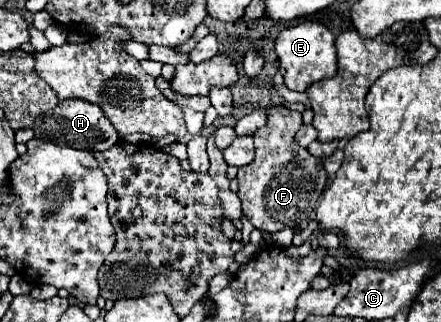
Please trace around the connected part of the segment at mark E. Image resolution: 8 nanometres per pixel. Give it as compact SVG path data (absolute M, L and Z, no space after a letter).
M301 21L299 25L281 31L275 41L275 51L279 57L279 71L287 89L291 91L307 91L311 83L333 77L337 73L335 37L325 25L317 21Z

